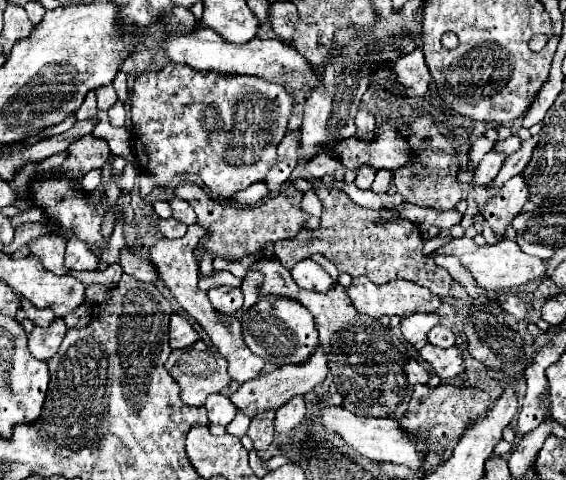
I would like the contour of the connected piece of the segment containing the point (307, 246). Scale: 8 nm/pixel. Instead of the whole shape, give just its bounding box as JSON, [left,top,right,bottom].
[275,188,451,298]

